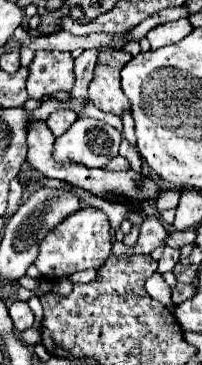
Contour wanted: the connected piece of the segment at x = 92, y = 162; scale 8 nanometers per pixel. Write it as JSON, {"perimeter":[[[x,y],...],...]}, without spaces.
{"perimeter":[[[78,117],[72,127],[56,139],[56,161],[74,161],[86,167],[104,167],[118,155],[120,133],[104,121]]]}

